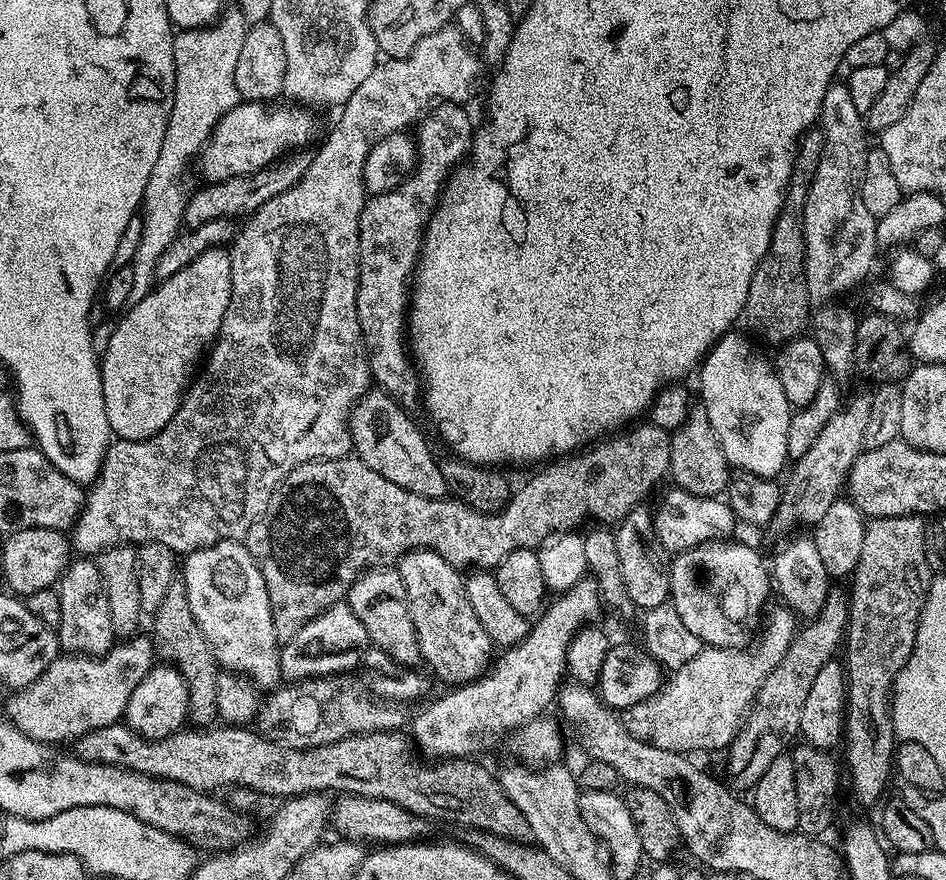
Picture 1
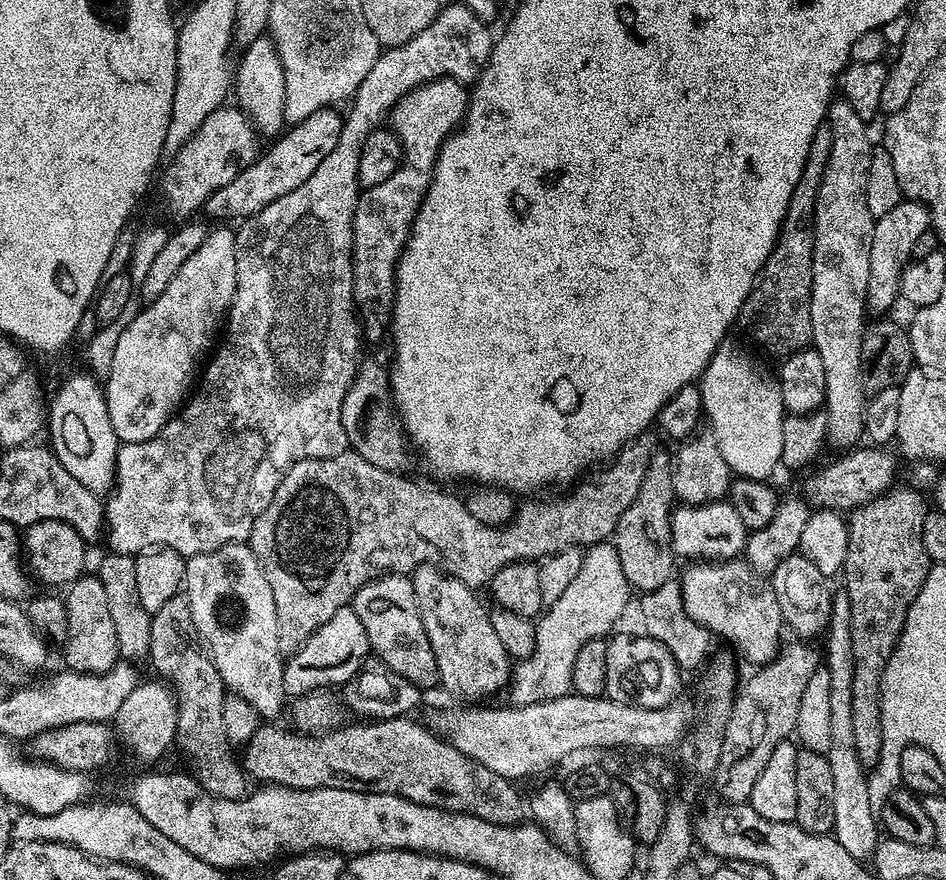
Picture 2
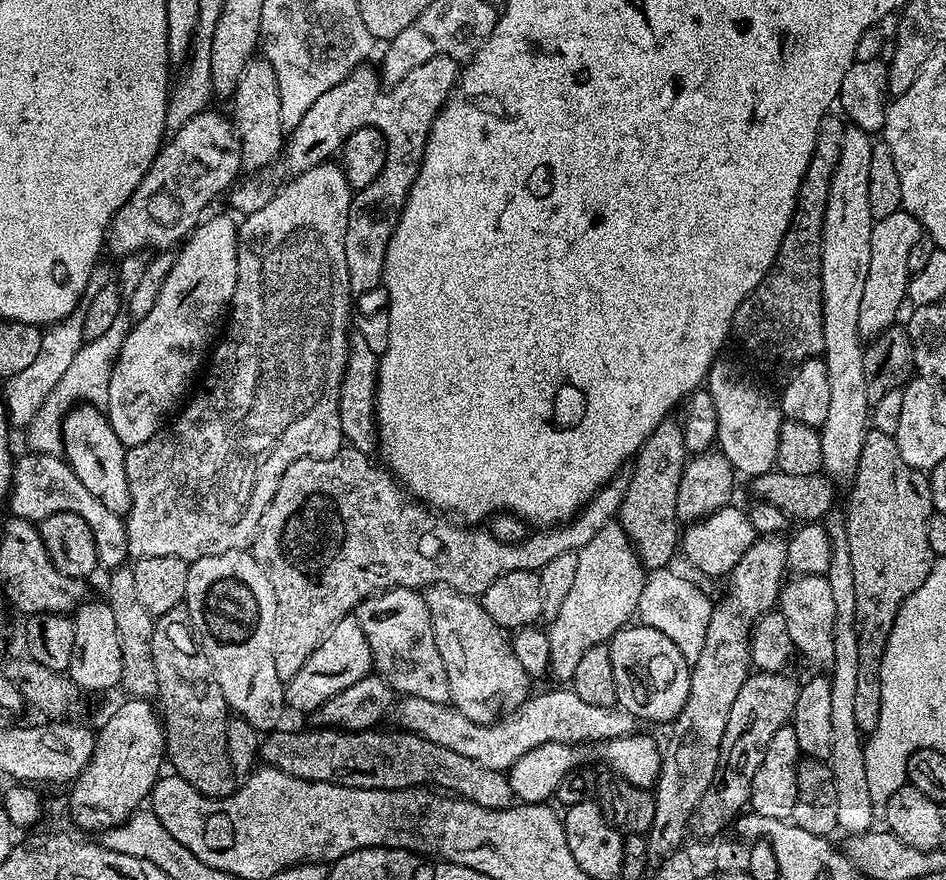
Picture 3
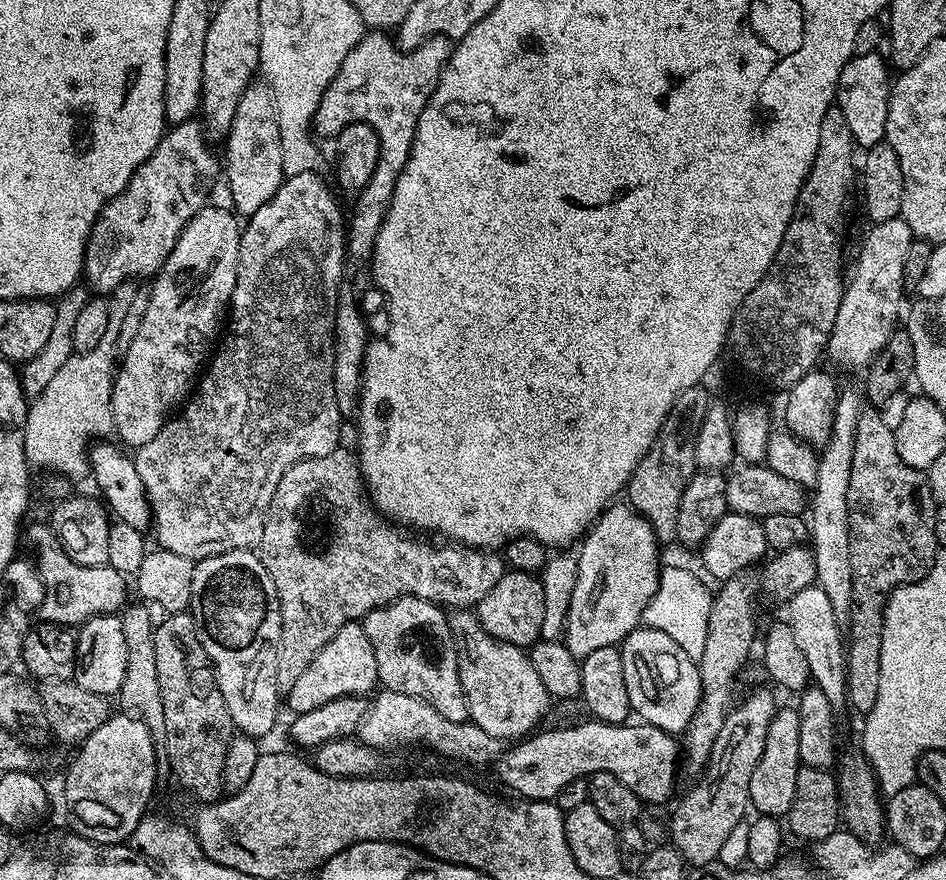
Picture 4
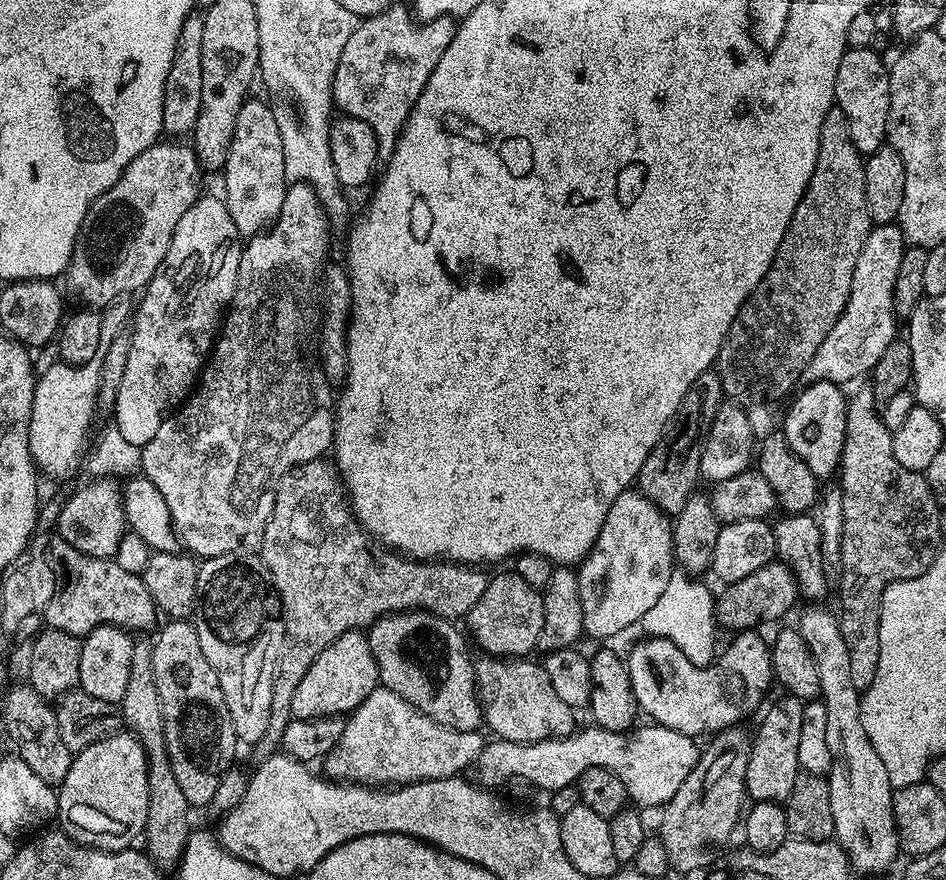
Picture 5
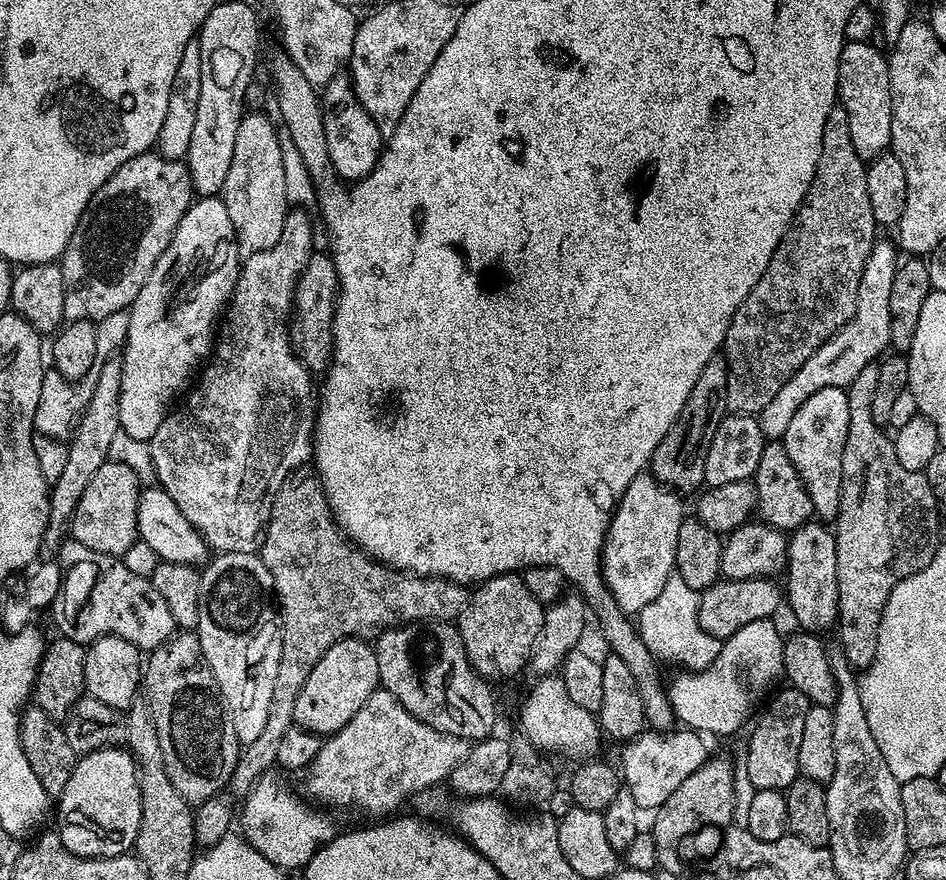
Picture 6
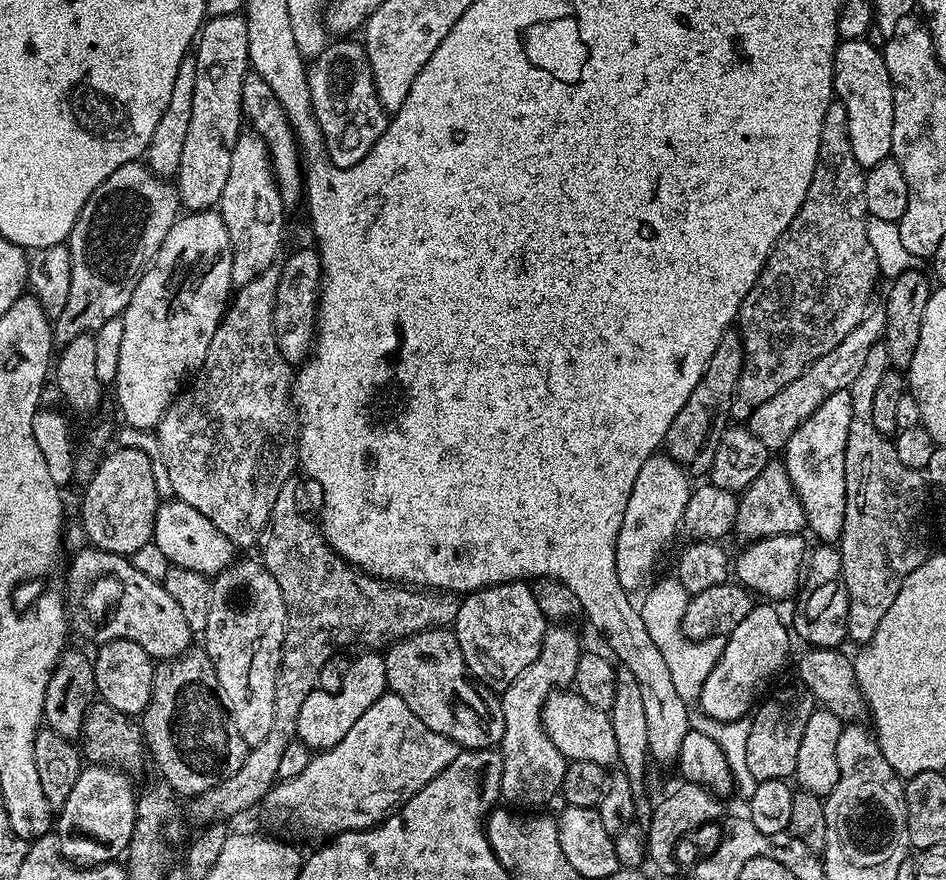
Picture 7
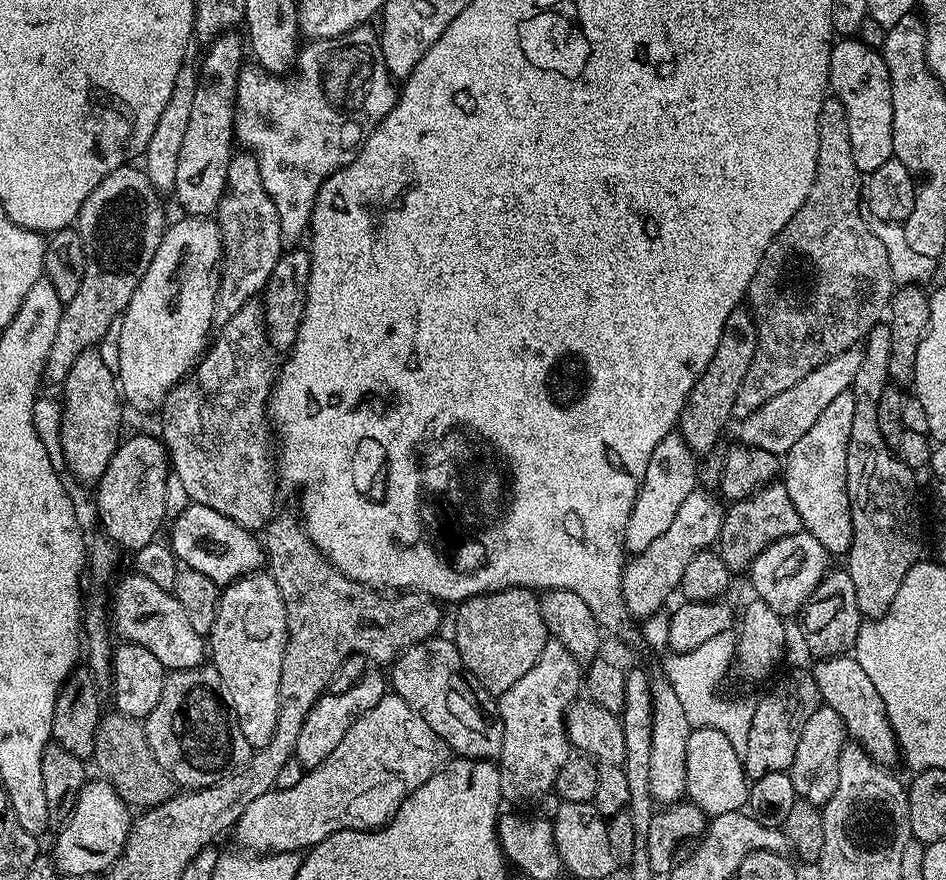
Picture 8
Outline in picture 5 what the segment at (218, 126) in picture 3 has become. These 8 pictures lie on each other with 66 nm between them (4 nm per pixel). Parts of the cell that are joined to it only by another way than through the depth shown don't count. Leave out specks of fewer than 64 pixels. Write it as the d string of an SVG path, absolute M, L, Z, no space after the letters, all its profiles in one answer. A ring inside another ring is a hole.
M157 142L149 146L146 150L142 150L142 154L138 154L138 158L134 158L134 162L130 162L124 167L123 174L118 178L118 182L114 182L114 186L110 186L110 190L106 190L101 196L99 196L94 203L90 206L90 210L86 214L86 218L82 222L80 227L80 233L76 236L76 241L74 242L74 250L72 251L72 261L68 264L68 270L66 273L66 281L68 280L67 291L70 293L72 291L72 296L77 300L77 305L90 308L93 310L104 310L108 305L112 305L116 300L120 300L124 297L131 297L131 292L139 293L141 290L147 288L150 278L154 278L154 274L158 270L158 266L162 262L162 258L166 258L166 250L170 250L170 238L174 238L174 226L178 226L179 220L182 218L182 214L186 214L186 210L190 210L190 206L194 206L194 202L199 200L202 195L202 189L200 189L200 175L202 175L202 169L200 167L200 160L196 157L196 150L192 147L191 143L188 142Z

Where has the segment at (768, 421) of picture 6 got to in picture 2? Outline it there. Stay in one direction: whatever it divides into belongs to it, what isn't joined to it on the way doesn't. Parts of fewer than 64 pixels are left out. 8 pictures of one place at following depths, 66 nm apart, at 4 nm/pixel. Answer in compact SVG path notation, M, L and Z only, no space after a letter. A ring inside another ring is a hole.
M901 199L894 210L875 217L872 225L872 245L870 246L870 282L868 283L867 311L884 314L892 303L897 303L900 294L900 272L909 263L911 246L923 232L929 231L930 217L927 208L917 200Z

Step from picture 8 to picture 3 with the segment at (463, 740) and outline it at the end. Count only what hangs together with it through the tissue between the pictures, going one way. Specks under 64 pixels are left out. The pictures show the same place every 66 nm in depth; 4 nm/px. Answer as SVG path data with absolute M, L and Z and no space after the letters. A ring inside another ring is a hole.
M388 588L377 596L363 600L356 607L354 615L356 621L362 626L362 634L366 634L366 642L370 642L370 654L375 671L383 676L393 693L401 697L426 698L426 702L439 704L451 701L450 678L446 678L446 665L442 662L442 654L438 652L438 642L434 640L434 626L430 618L430 610L426 606L423 595L417 589Z

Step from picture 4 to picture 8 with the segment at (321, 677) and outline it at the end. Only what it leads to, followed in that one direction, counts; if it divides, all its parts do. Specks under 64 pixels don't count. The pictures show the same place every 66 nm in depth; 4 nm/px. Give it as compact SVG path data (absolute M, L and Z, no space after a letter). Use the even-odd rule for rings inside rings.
M364 672L349 688L341 692L321 696L319 702L306 714L306 722L302 722L302 730L298 730L298 746L296 747L297 760L306 770L322 766L330 753L338 747L338 742L346 738L346 730L366 714L366 710L374 710L380 699L386 695L386 676L380 672Z

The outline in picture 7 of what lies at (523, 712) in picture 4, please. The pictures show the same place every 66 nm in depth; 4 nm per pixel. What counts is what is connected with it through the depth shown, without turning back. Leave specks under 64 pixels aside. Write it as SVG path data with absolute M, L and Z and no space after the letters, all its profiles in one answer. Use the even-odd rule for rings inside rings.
M553 690L546 698L542 710L542 722L550 742L558 746L565 760L598 762L605 766L615 765L618 761L618 742L614 739L614 726L609 713L598 710L586 702L574 690Z

